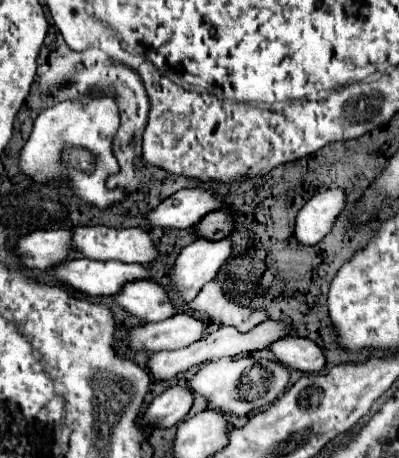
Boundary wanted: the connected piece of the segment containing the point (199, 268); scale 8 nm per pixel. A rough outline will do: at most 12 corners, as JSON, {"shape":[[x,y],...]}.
{"shape":[[198,238],[176,258],[172,280],[186,302],[232,254],[232,238]]}

